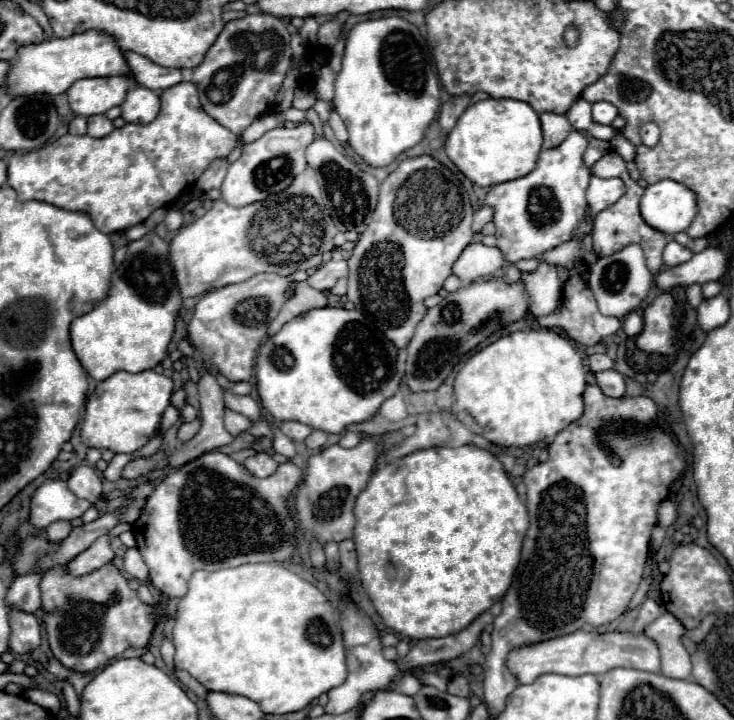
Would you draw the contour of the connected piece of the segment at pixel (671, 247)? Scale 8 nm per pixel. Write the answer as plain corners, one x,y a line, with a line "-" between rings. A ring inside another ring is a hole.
670,241
670,243
666,245
666,249
664,249
664,263
666,263
668,267
686,263
690,257
692,257
692,251
686,249
686,247
682,247
682,245
676,243
676,241

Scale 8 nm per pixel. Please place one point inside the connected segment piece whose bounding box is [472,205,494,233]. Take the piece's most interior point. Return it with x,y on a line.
484,214

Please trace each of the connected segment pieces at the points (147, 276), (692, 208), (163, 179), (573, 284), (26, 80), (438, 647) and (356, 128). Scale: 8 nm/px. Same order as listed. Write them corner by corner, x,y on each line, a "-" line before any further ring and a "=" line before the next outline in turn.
148,231
142,239
128,243
126,259
112,275
110,293
100,303
96,303
90,313
76,317
70,323
72,349
78,361
82,363
82,367
86,369
86,373
94,381
104,381
116,371
140,373
146,369
154,369
166,357
180,305
182,305
182,299
168,261
168,241
158,237
154,231
=
664,179
646,187
640,199
640,213
650,227
674,237
690,227
696,215
696,197
682,183
=
182,81
180,85
168,87
162,93
162,109
156,121
148,125
126,123
102,139
92,139
88,135
76,137
66,133
64,137
38,151
14,153
8,159
7,182
22,199
36,199
66,211
88,213
96,229
102,233
116,233
144,223
152,211
172,203
188,187
188,183
192,183
192,179
198,179
204,173
204,169
214,159
228,157
236,145
238,137
224,129
202,109
196,85
=
582,259
576,261
576,265
572,269
568,267
558,267
558,277
562,281
562,291
560,291
560,301
556,311
552,311
550,315
544,317
536,317
540,327
548,327
548,329
560,329
568,335
570,341
580,343
580,345
596,345
600,343
604,337
616,333
618,329
618,319
616,317
606,317
598,311
596,307
596,299
592,297
590,285
588,285
588,267
=
92,29
66,39
54,37
50,41
20,47
20,53
12,61
12,69
6,77
6,87
14,95
34,95
34,93
58,95
58,93
64,93
78,79
114,77
114,75
124,75
134,81
132,69
118,41
110,33
=
486,611
480,617
476,617
466,629
462,629
454,635
440,637
440,639
416,641
412,645
410,653
400,663
400,669
410,671
414,667
430,667
430,665
446,663
446,661
452,661
452,659
460,657
462,653
470,651
478,643
480,633
486,629
486,625
492,623
492,619
494,617
=
380,17
356,23
346,35
342,69
336,75
336,95
334,107
348,129
350,147
374,167
384,167
392,163
402,151
414,147
426,133
428,125
434,121
440,107
440,87
436,73
432,69
430,51
416,25
402,17

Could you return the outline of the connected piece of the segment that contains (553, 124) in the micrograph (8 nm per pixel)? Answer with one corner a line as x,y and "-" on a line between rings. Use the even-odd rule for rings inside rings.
542,113
540,123
542,123
542,133
544,133
544,149
558,147
572,131
572,125
568,123
566,115

